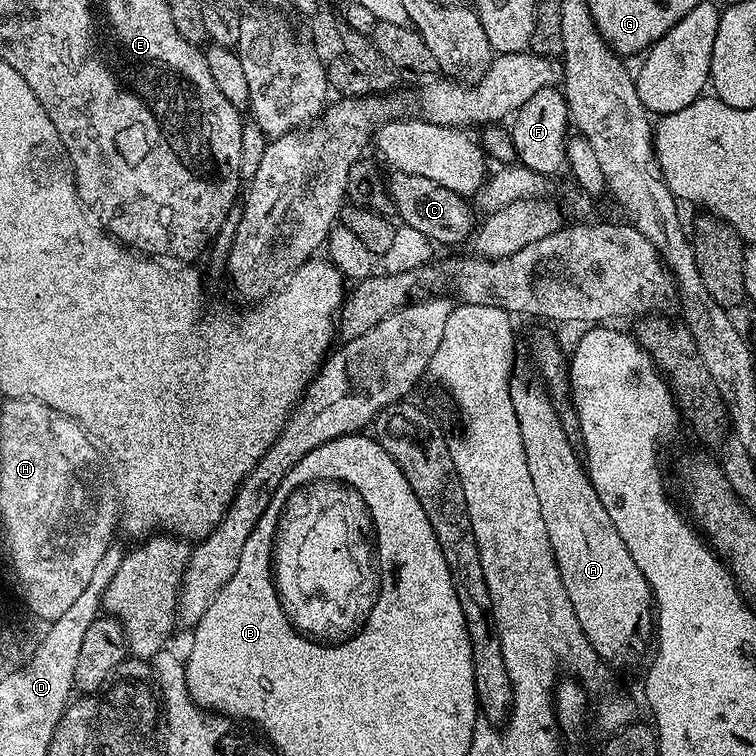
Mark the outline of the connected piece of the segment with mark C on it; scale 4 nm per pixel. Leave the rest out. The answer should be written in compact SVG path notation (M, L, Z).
M399 170L391 174L391 178L387 179L386 187L401 223L421 231L439 247L440 245L456 246L469 241L474 232L474 220L472 224L472 214L465 197L440 186L430 178L421 178L416 174L406 174Z

